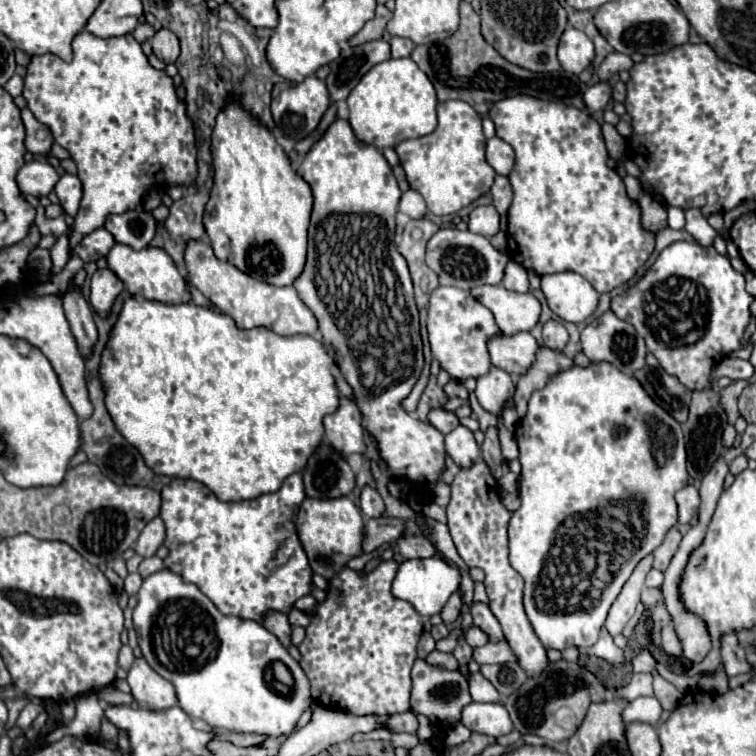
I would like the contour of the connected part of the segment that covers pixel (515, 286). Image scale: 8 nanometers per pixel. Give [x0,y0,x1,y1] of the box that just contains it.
[502,260,530,292]

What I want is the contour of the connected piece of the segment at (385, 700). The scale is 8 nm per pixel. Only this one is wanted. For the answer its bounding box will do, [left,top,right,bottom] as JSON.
[300,560,424,716]

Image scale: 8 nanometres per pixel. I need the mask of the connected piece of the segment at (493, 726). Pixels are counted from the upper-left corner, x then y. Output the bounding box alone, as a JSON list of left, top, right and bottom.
[462,702,512,736]

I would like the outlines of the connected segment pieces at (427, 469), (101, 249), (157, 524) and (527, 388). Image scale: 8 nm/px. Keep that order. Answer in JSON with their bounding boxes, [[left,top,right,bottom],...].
[[294,118,446,504],[72,228,116,262],[134,516,166,558],[514,346,574,418]]

